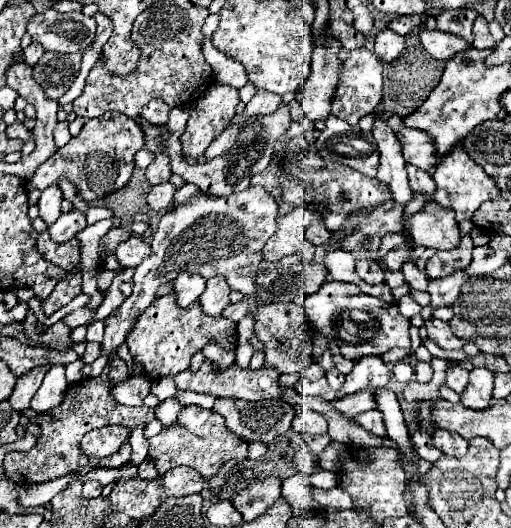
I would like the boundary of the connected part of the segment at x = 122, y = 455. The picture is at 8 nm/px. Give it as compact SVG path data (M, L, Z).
M126 441L124 447L120 447L118 452L109 457L104 457L104 459L102 459L102 465L108 465L108 467L122 467L122 465L130 461L130 453L132 453L132 447L130 447L130 443Z

